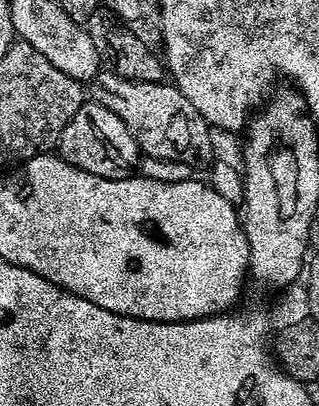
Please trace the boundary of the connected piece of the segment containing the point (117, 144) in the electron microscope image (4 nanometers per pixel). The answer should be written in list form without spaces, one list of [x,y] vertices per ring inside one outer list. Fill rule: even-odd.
[[[91,101],[81,105],[78,113],[70,117],[66,129],[62,129],[58,154],[70,165],[107,179],[129,178],[137,170],[142,158],[140,147],[134,141],[130,129],[122,125],[122,117],[117,117],[115,113],[110,113],[110,109]]]

